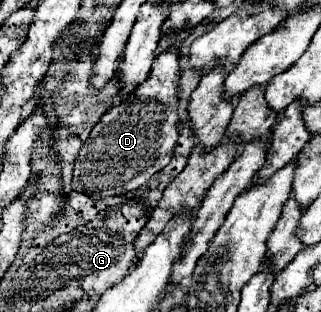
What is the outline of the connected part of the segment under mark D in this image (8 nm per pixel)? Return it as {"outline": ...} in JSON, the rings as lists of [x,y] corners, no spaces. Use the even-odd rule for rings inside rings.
{"outline":[[[162,52],[154,60],[150,76],[136,88],[136,92],[100,118],[74,162],[72,190],[92,196],[94,200],[122,196],[144,186],[150,176],[168,164],[178,132],[178,62],[180,56],[176,52]]]}

